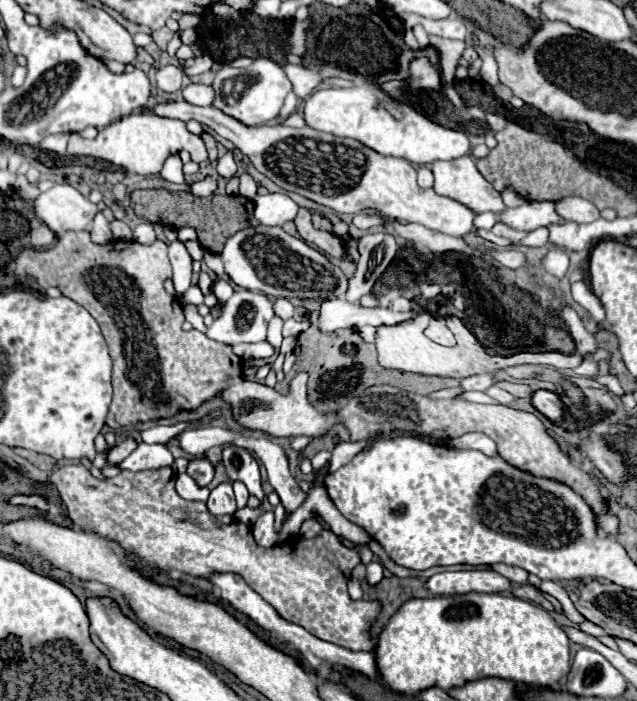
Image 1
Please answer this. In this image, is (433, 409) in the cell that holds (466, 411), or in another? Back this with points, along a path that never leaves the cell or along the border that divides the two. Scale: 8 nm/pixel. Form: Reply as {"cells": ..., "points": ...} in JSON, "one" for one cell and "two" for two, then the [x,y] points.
{"cells":"one","points":[[450,414]]}

